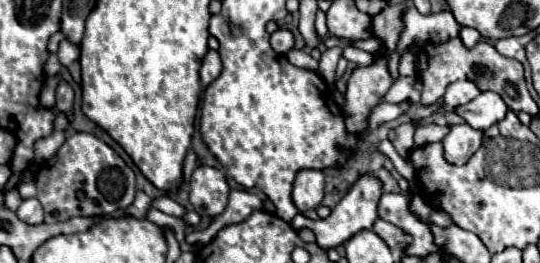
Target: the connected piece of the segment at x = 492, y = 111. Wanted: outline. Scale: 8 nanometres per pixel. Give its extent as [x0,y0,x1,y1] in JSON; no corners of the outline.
[455,91,507,131]

